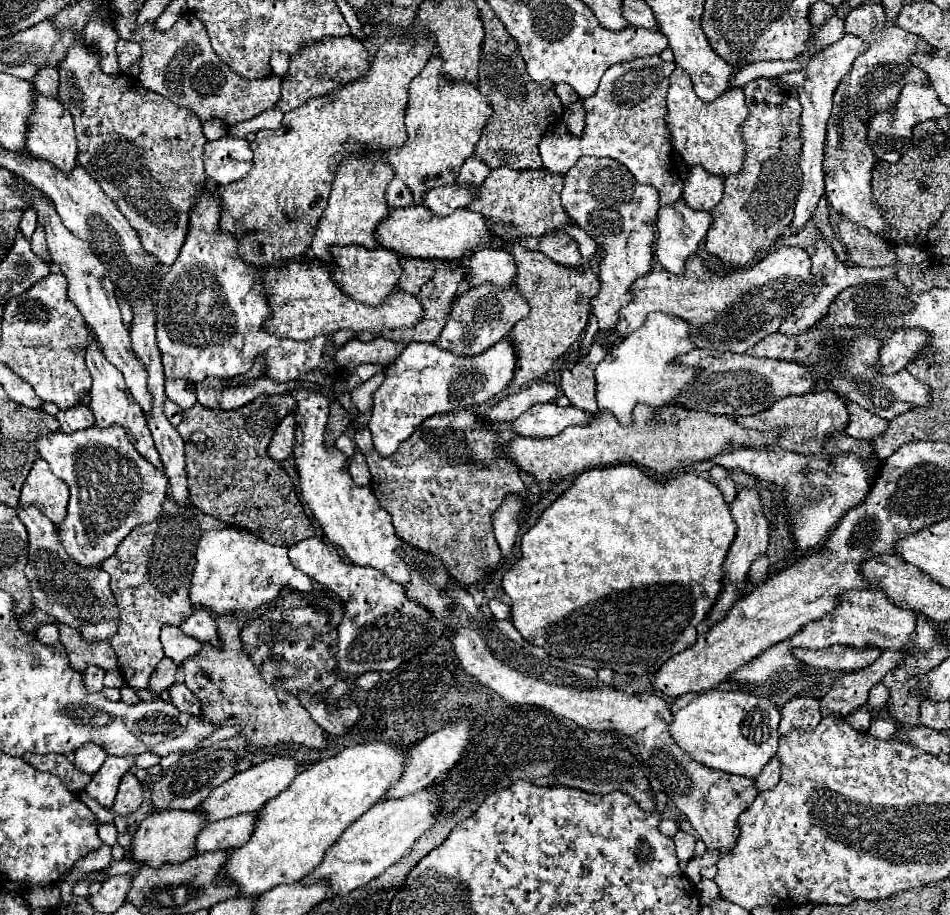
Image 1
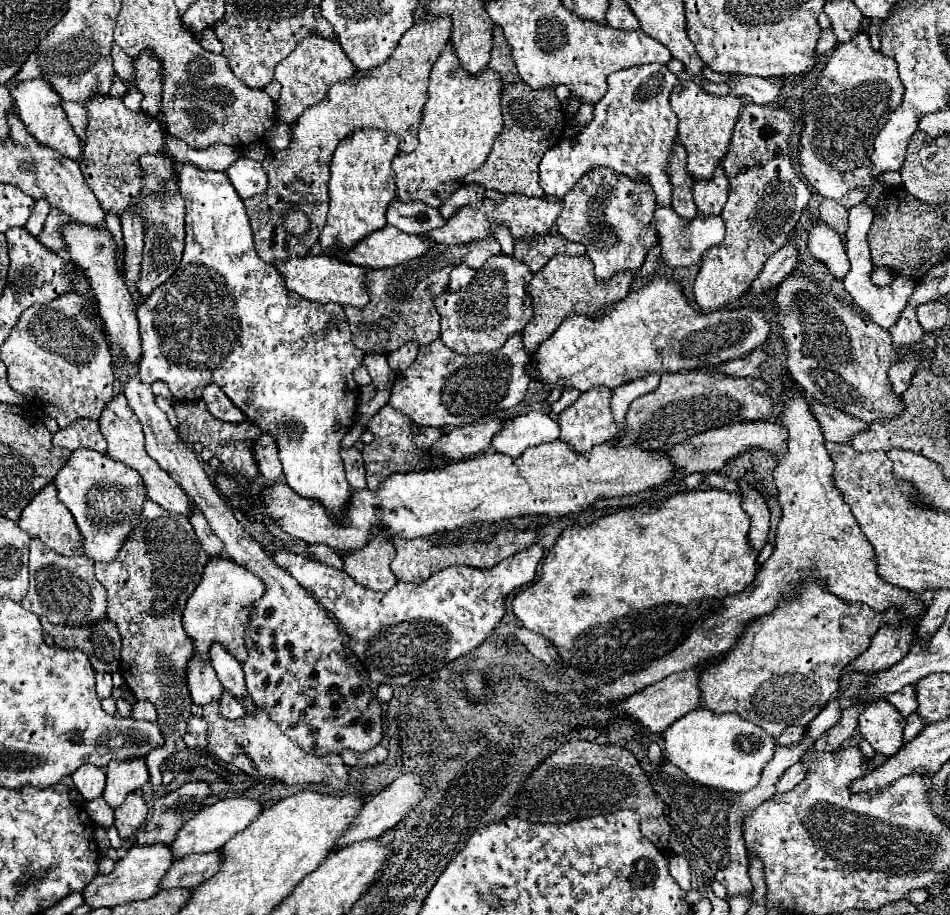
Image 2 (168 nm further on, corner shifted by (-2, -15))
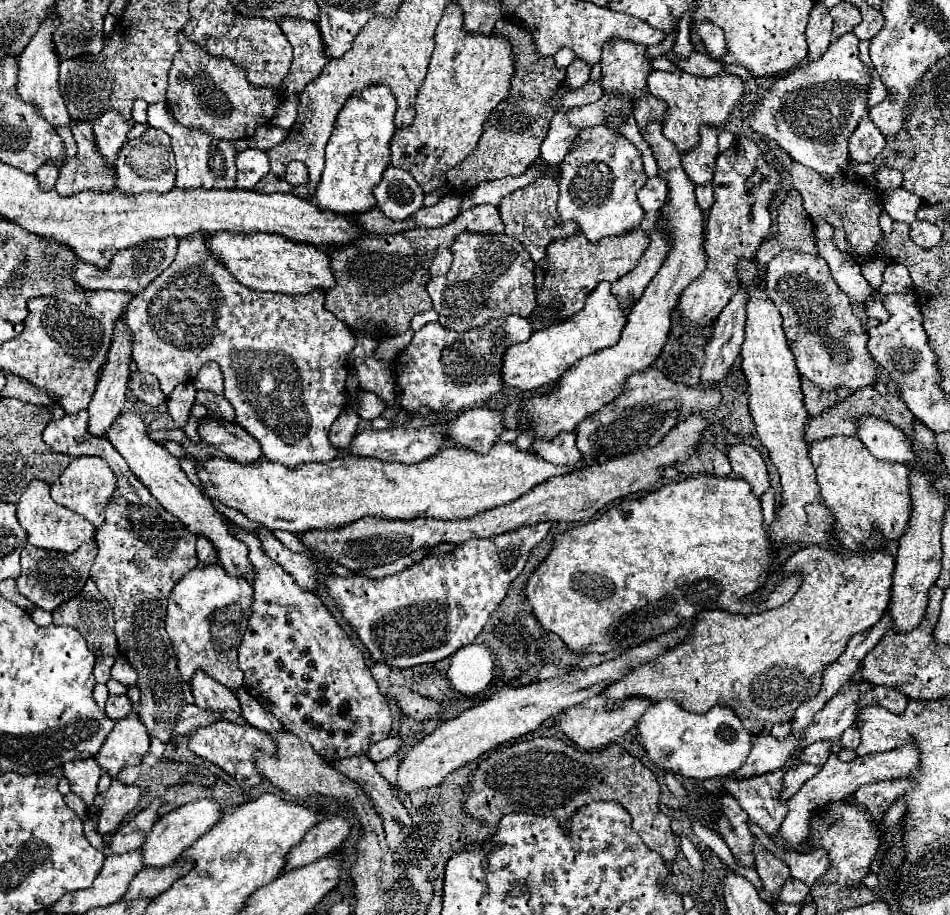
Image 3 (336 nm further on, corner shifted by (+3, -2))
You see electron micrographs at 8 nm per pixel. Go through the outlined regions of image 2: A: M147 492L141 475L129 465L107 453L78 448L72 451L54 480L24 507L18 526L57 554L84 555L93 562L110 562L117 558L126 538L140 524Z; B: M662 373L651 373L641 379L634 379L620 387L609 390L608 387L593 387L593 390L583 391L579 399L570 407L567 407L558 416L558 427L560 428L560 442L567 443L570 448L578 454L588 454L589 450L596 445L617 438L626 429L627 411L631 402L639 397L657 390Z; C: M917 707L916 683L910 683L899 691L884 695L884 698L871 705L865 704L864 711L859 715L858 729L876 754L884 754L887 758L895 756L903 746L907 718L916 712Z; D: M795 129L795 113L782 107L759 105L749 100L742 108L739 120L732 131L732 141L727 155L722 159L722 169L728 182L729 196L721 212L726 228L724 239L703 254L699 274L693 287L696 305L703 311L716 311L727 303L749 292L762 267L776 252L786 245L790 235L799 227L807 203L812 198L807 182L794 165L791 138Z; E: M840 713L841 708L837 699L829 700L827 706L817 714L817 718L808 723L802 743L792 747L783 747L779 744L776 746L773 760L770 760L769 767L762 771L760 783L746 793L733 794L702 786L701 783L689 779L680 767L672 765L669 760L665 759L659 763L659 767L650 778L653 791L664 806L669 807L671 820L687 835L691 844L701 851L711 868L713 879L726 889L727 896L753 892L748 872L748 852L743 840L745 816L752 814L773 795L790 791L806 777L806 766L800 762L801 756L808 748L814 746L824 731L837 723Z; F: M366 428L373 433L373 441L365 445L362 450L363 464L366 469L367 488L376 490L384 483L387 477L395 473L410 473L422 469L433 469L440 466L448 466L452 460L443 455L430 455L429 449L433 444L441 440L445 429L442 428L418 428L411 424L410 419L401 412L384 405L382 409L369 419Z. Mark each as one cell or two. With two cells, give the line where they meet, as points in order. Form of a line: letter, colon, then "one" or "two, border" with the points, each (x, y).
A: two, border (51, 482), (56, 488), (56, 496), (74, 519), (82, 539), (81, 552), (83, 554)
B: two, border (611, 390), (609, 394), (609, 410), (619, 434)
C: two, border (884, 699), (895, 708), (906, 718)
D: one
E: two, border (799, 762), (797, 761), (792, 764), (776, 781), (776, 793)
F: one

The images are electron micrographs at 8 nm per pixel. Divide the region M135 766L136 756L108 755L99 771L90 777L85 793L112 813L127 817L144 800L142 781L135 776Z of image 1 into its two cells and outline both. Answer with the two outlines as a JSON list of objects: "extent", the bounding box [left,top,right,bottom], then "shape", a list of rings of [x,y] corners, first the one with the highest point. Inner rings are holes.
[{"extent":[84,755,136,809],"shape":[[[108,755],[99,771],[90,777],[89,784],[84,788],[89,797],[97,800],[101,806],[111,809],[123,776],[134,771],[136,756]]]},{"extent":[111,771,144,817],"shape":[[[134,771],[127,772],[121,779],[118,792],[111,806],[111,811],[119,816],[127,817],[140,808],[144,800],[142,781],[137,779]]]}]

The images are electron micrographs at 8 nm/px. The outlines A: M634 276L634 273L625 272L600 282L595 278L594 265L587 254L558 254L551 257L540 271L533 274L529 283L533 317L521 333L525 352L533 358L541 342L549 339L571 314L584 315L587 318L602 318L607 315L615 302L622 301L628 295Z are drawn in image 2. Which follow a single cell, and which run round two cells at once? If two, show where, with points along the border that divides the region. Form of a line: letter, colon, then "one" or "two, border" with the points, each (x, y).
A: one

